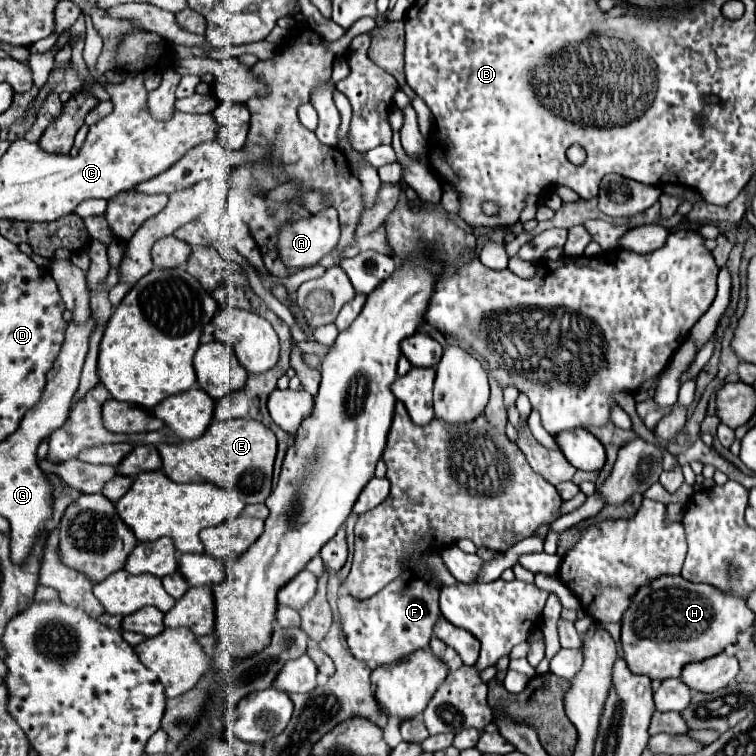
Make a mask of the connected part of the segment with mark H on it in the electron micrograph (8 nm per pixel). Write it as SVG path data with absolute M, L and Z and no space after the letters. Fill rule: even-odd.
M663 575L653 579L649 585L637 589L637 593L633 595L629 609L623 613L621 619L621 645L625 651L625 661L633 673L663 681L669 677L679 677L681 669L687 663L703 661L721 653L727 645L735 643L737 635L747 631L751 623L753 611L749 611L745 601L741 601L739 597L717 593L717 589L705 583L685 581L681 575Z

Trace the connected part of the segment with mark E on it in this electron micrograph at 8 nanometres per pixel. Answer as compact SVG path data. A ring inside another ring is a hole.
M213 421L205 435L195 441L179 445L161 443L157 449L163 459L163 473L175 483L213 483L219 489L235 491L243 503L263 503L271 495L277 439L259 421Z

